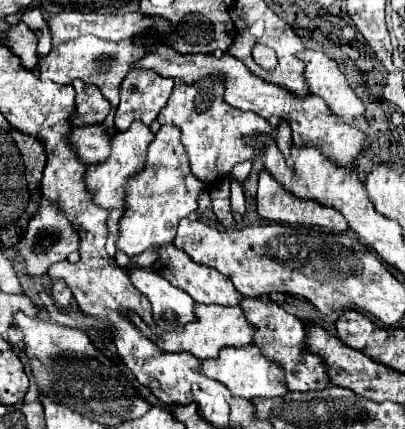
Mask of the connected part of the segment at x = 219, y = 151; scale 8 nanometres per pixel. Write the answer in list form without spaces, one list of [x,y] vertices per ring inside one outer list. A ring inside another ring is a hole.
[[[206,77],[198,85],[176,83],[166,107],[158,115],[160,125],[176,125],[182,131],[182,145],[190,159],[190,171],[204,185],[214,185],[218,177],[230,173],[236,163],[246,159],[256,159],[260,153],[256,147],[248,147],[242,137],[254,133],[274,133],[270,123],[256,113],[240,111],[222,99],[222,81],[218,77]],[[198,91],[198,95],[194,93]]]

